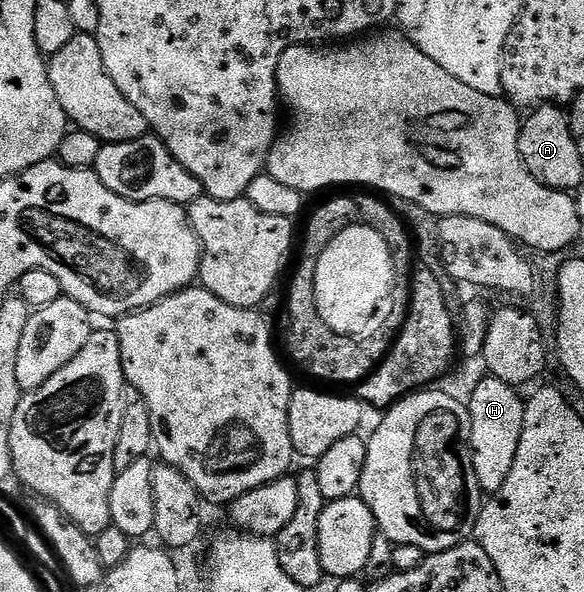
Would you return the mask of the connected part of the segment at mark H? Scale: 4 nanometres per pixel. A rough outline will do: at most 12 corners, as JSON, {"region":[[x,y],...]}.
{"region":[[503,380],[467,398],[475,480],[492,496],[519,452],[525,402]]}

